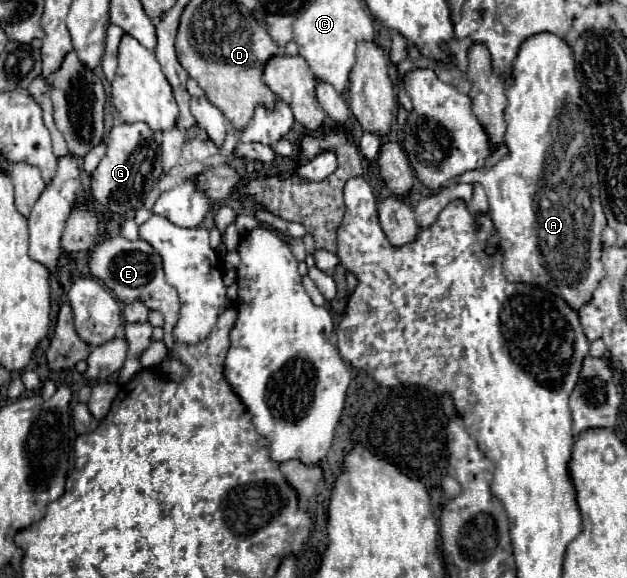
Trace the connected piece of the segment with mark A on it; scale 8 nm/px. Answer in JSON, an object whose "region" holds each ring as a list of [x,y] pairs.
{"region":[[[532,35],[518,51],[518,57],[512,65],[512,81],[508,83],[508,105],[504,111],[504,119],[508,123],[504,137],[508,153],[490,169],[468,171],[460,175],[460,181],[478,181],[486,189],[490,201],[490,219],[498,233],[498,245],[504,253],[504,277],[510,283],[530,283],[540,287],[564,299],[574,311],[578,311],[592,299],[594,289],[604,277],[604,267],[600,261],[600,237],[606,227],[606,217],[600,205],[598,175],[594,175],[590,109],[578,91],[572,49],[556,35]]]}

